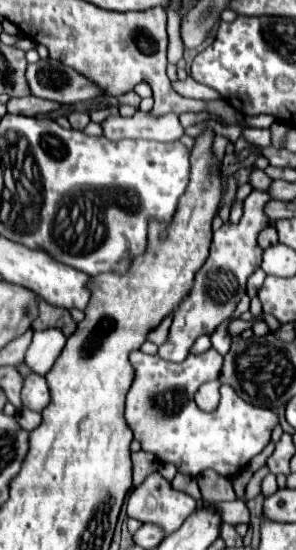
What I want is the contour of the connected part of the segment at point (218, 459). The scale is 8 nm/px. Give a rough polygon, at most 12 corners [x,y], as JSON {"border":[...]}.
{"border":[[211,348],[181,364],[137,350],[125,418],[143,450],[189,476],[231,478],[277,414],[217,380]]}

